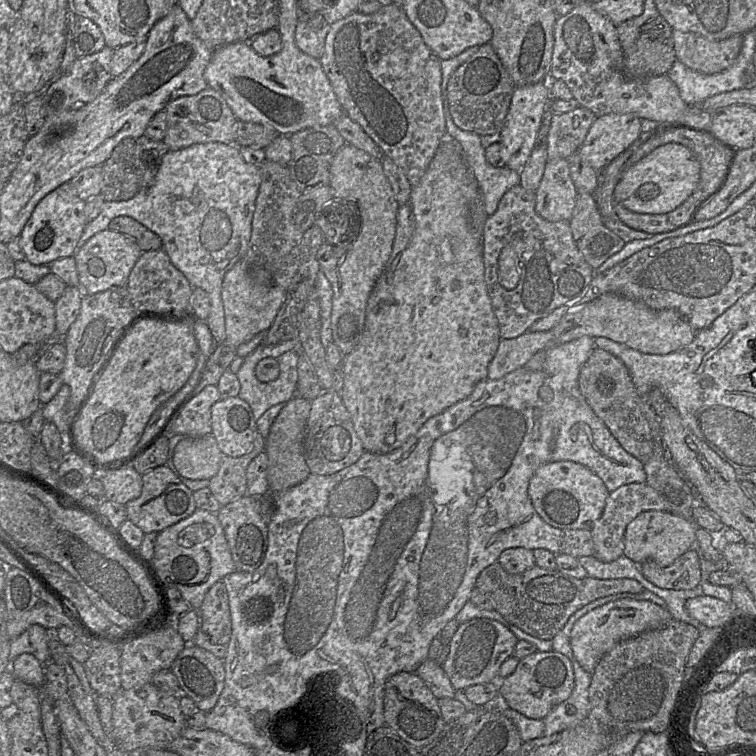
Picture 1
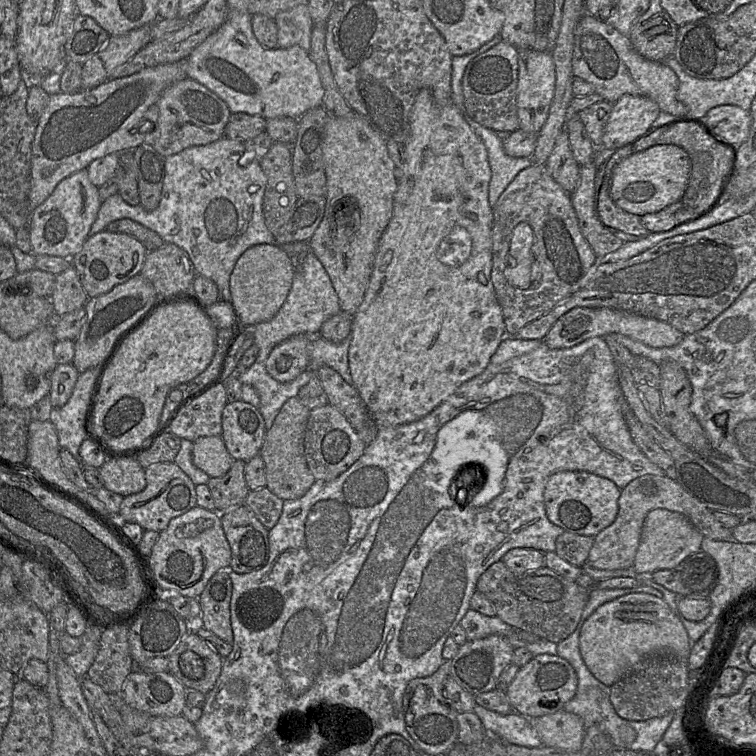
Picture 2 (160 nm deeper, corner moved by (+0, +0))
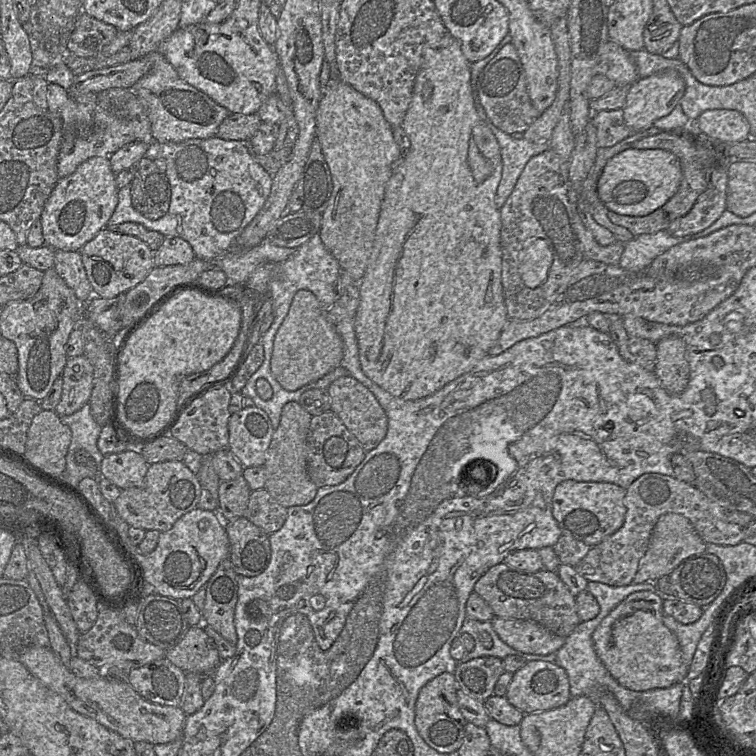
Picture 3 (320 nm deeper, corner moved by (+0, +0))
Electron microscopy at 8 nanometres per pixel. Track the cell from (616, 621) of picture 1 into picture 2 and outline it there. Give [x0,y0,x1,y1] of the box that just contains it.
[579,593,691,687]

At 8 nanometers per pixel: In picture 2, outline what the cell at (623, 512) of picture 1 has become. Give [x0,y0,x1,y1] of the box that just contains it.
[587,474,733,570]

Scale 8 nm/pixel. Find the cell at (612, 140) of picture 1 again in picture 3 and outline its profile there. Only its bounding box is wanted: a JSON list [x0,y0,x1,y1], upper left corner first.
[623,70,685,131]

